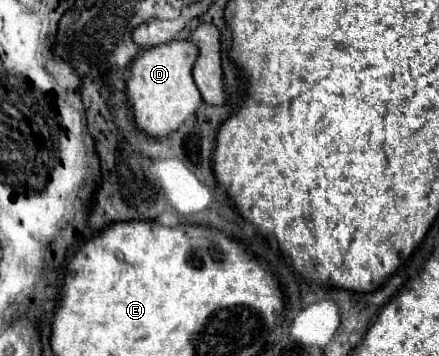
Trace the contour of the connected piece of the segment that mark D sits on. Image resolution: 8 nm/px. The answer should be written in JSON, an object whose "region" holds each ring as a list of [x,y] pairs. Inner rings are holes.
{"region":[[[171,40],[163,46],[143,50],[131,64],[127,78],[127,96],[133,104],[137,126],[151,138],[175,132],[189,116],[197,112],[203,98],[193,82],[193,64],[197,60],[197,44],[191,40]]]}

